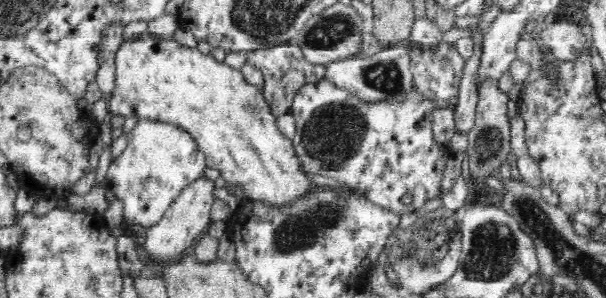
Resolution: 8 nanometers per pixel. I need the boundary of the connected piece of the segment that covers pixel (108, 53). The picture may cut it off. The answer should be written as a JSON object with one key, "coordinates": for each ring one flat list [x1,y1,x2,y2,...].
{"coordinates":[[114,29,102,45,101,70,97,74,97,82,101,92,108,98,117,90,117,52,123,46,122,33,123,29]]}

